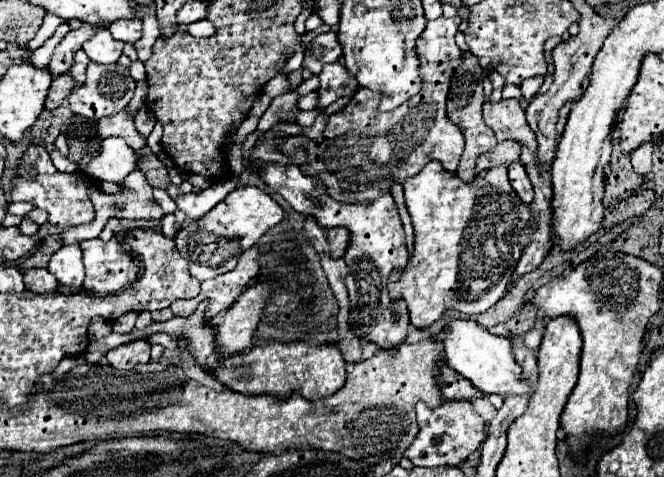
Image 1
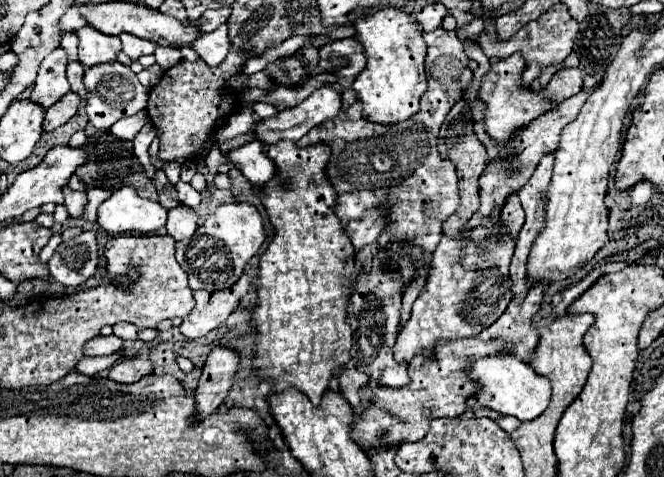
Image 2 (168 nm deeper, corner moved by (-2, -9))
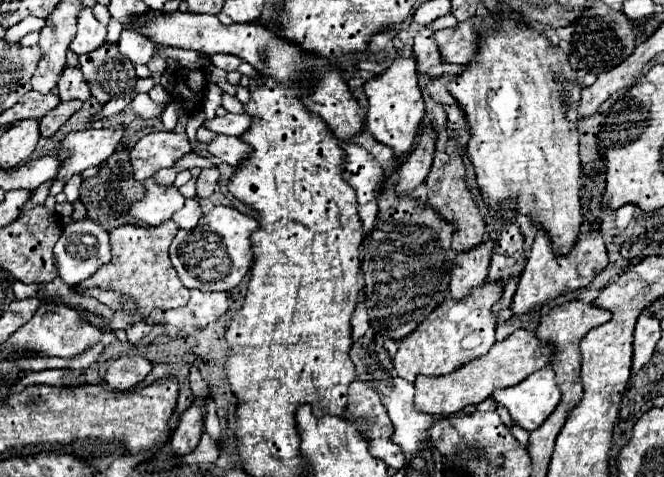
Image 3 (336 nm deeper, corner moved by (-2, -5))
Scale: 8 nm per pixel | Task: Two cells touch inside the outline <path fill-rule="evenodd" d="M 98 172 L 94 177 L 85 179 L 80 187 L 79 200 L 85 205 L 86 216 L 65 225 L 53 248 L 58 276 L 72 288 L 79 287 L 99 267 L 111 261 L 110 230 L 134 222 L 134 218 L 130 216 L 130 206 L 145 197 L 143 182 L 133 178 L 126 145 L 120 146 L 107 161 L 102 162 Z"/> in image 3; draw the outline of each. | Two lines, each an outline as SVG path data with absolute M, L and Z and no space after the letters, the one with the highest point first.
M120 146L107 161L102 162L98 172L94 177L85 179L80 187L79 200L85 205L86 217L106 230L134 222L134 218L130 216L130 206L145 197L145 189L143 182L133 178L128 147Z
M86 216L79 220L72 220L69 225L64 226L53 252L58 276L66 285L77 288L79 284L95 274L99 267L111 261L110 230L103 229L101 225Z

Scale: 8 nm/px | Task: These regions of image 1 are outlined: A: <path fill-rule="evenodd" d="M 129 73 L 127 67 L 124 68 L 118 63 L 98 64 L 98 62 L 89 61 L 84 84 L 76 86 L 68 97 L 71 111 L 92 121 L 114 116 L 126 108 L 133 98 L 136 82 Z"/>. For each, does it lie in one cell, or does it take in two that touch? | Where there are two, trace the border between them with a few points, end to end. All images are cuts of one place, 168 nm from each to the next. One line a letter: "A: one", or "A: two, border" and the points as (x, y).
A: one

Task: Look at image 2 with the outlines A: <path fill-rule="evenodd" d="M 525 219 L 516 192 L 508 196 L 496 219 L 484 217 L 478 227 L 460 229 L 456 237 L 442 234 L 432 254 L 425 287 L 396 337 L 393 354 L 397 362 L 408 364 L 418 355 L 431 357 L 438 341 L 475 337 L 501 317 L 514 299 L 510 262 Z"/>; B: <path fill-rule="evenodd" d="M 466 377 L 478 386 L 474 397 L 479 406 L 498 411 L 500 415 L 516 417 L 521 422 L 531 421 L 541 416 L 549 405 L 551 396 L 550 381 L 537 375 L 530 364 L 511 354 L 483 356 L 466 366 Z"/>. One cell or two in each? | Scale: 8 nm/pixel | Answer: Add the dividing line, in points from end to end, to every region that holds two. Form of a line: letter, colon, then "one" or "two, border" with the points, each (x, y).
A: two, border (499, 214), (501, 225), (511, 235), (516, 237)
B: one

